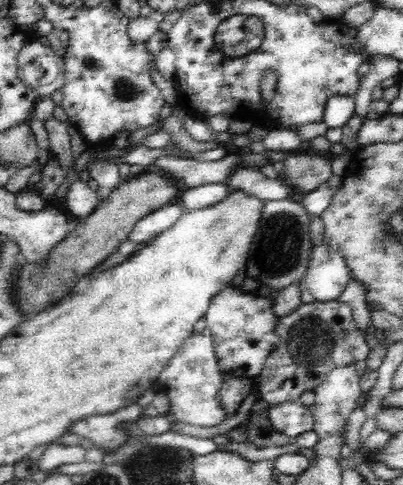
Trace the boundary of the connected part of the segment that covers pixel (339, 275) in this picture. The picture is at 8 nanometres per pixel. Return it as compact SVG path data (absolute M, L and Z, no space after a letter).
M328 245L314 246L305 270L304 282L316 301L336 300L351 278L344 258Z

